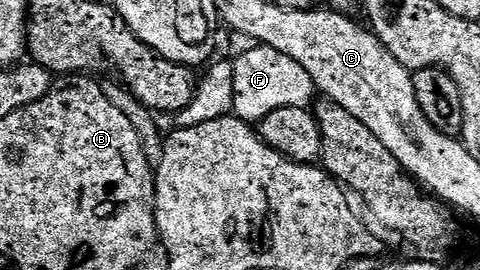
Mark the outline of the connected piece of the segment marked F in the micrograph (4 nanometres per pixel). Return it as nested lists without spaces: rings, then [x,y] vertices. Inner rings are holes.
[[[259,45],[254,51],[234,60],[233,72],[235,73],[235,97],[233,98],[232,112],[236,118],[248,123],[258,123],[268,113],[273,113],[276,109],[310,106],[313,95],[316,96],[317,93],[313,78],[297,61],[267,45]]]

